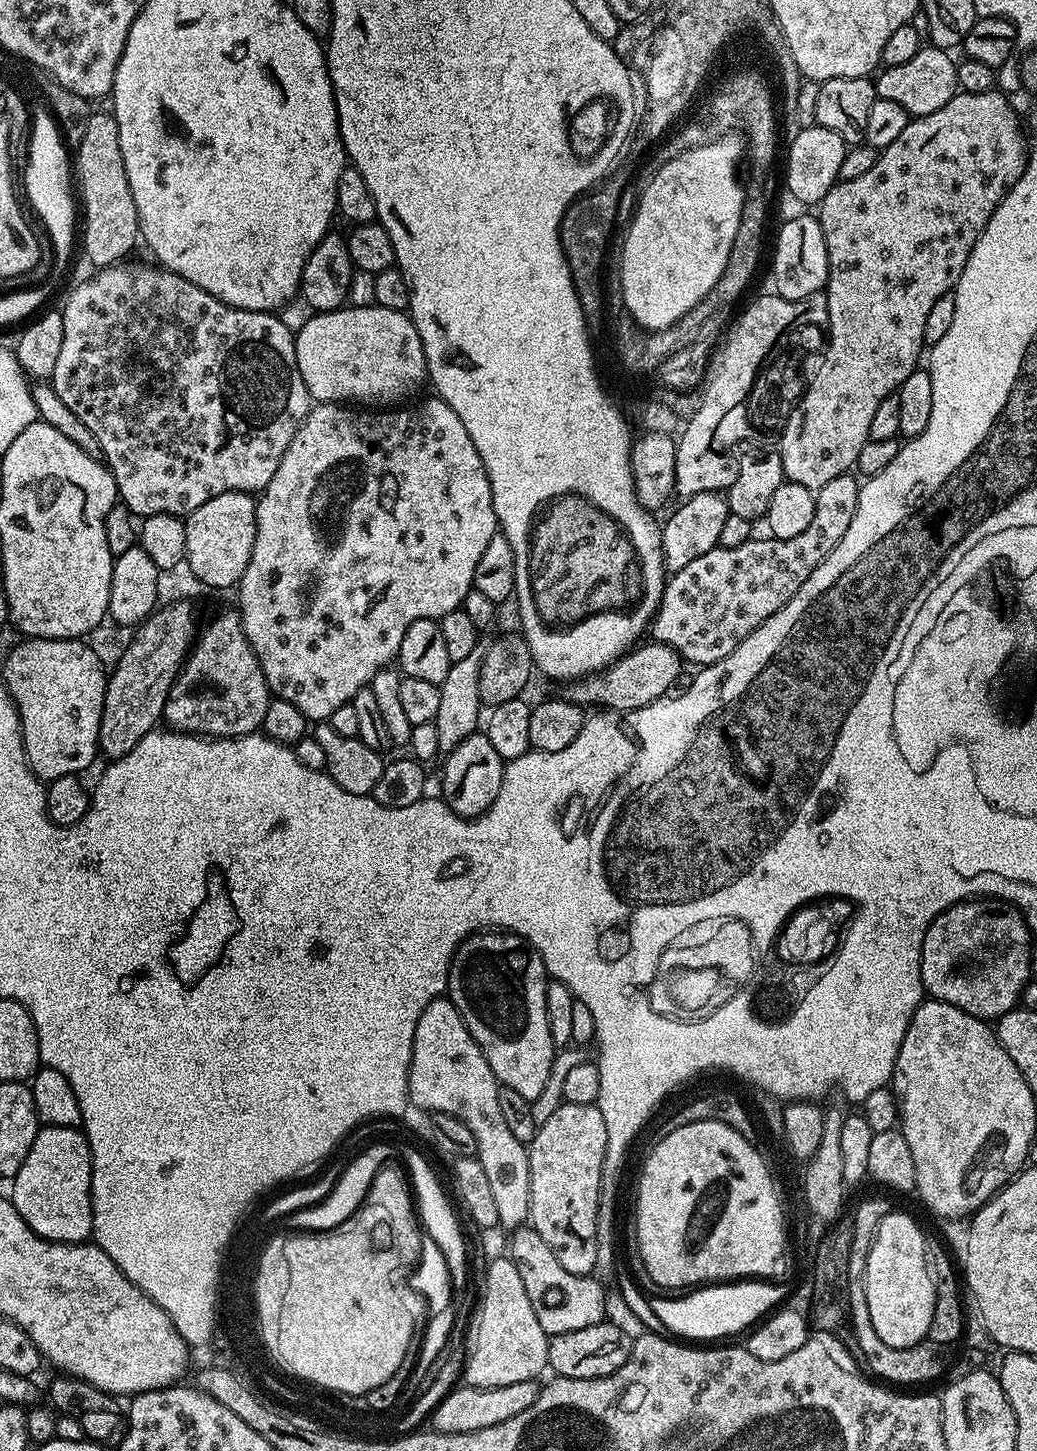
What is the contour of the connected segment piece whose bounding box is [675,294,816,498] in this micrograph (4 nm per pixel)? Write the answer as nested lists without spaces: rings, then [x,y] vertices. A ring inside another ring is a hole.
[[[775,294],[760,296],[740,316],[740,321],[732,328],[724,349],[714,360],[714,367],[703,385],[704,401],[696,413],[683,425],[684,433],[676,440],[676,491],[675,495],[687,498],[703,492],[724,492],[738,478],[738,456],[720,444],[736,444],[740,432],[720,432],[720,420],[728,424],[728,408],[744,400],[748,384],[752,384],[752,372],[756,364],[768,356],[768,348],[776,344],[780,332],[793,328],[799,333],[800,320],[812,326],[812,312],[816,312],[816,300],[807,296],[801,300],[787,300]],[[716,366],[716,369],[715,369]]]

